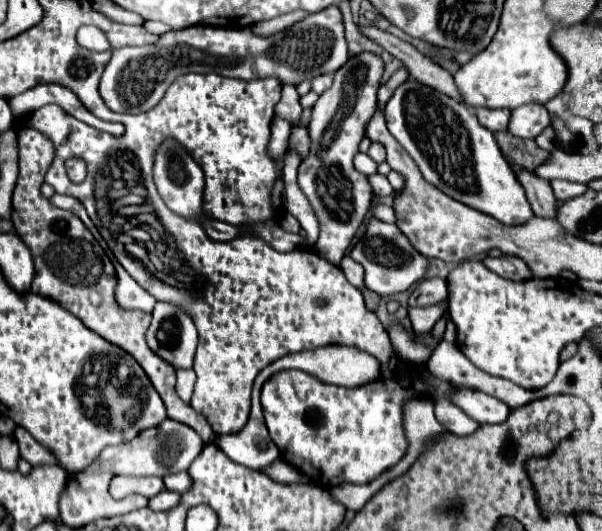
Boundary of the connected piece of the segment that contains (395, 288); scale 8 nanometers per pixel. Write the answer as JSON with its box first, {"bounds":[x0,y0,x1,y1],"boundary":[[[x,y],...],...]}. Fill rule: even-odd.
{"bounds":[350,218,430,296],"boundary":[[[378,218],[370,220],[364,238],[360,238],[358,244],[352,248],[350,258],[364,266],[364,270],[366,270],[366,276],[364,276],[366,286],[372,292],[382,294],[382,296],[408,290],[412,284],[424,280],[426,272],[430,268],[430,260],[426,256],[422,256],[420,252],[416,252],[416,248],[400,232],[400,228],[396,224],[386,224],[386,222],[378,220]]]}

